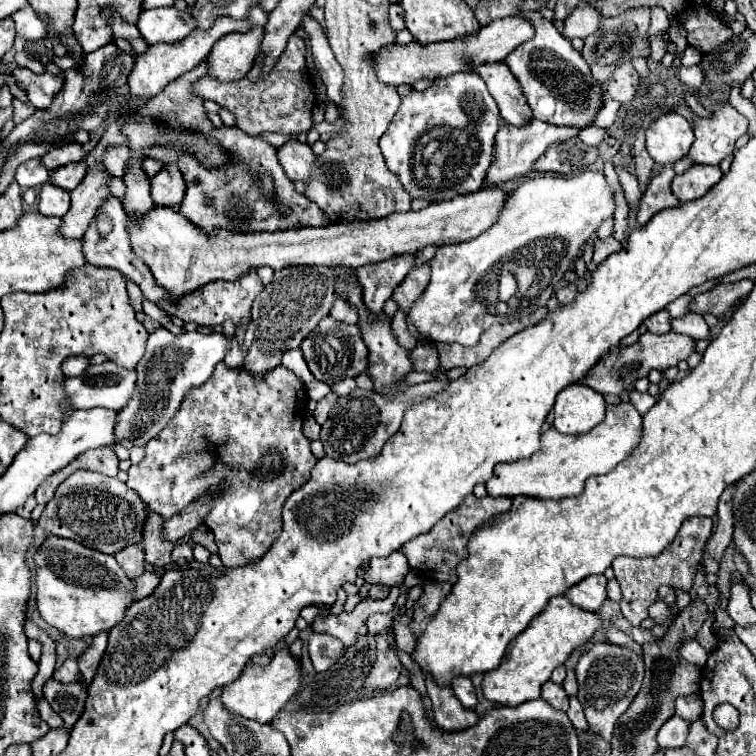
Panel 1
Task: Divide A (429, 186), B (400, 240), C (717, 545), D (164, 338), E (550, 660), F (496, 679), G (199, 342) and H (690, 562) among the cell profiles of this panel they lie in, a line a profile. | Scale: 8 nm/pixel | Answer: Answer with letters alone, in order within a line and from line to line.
A
B
C
D G
E F
H

